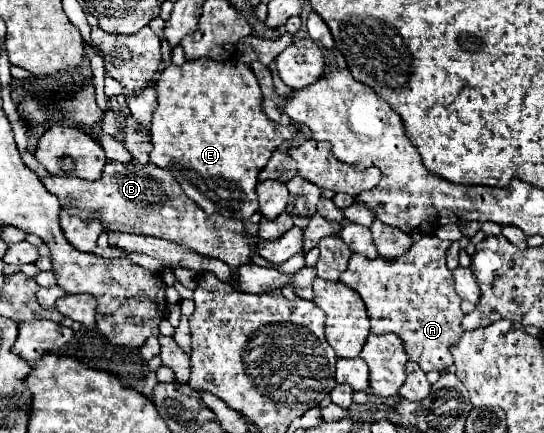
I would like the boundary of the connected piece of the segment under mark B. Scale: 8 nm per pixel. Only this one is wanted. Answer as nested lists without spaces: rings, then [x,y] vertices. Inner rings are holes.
[[[108,160],[104,174],[96,182],[80,178],[42,178],[48,192],[58,196],[62,208],[78,210],[80,218],[100,218],[110,230],[156,236],[166,240],[176,240],[202,256],[220,258],[230,268],[248,264],[250,256],[256,252],[256,240],[248,238],[240,220],[224,220],[224,216],[208,216],[194,200],[184,196],[184,190],[166,170],[156,168],[156,164],[142,166],[138,160],[130,164],[120,164]]]

